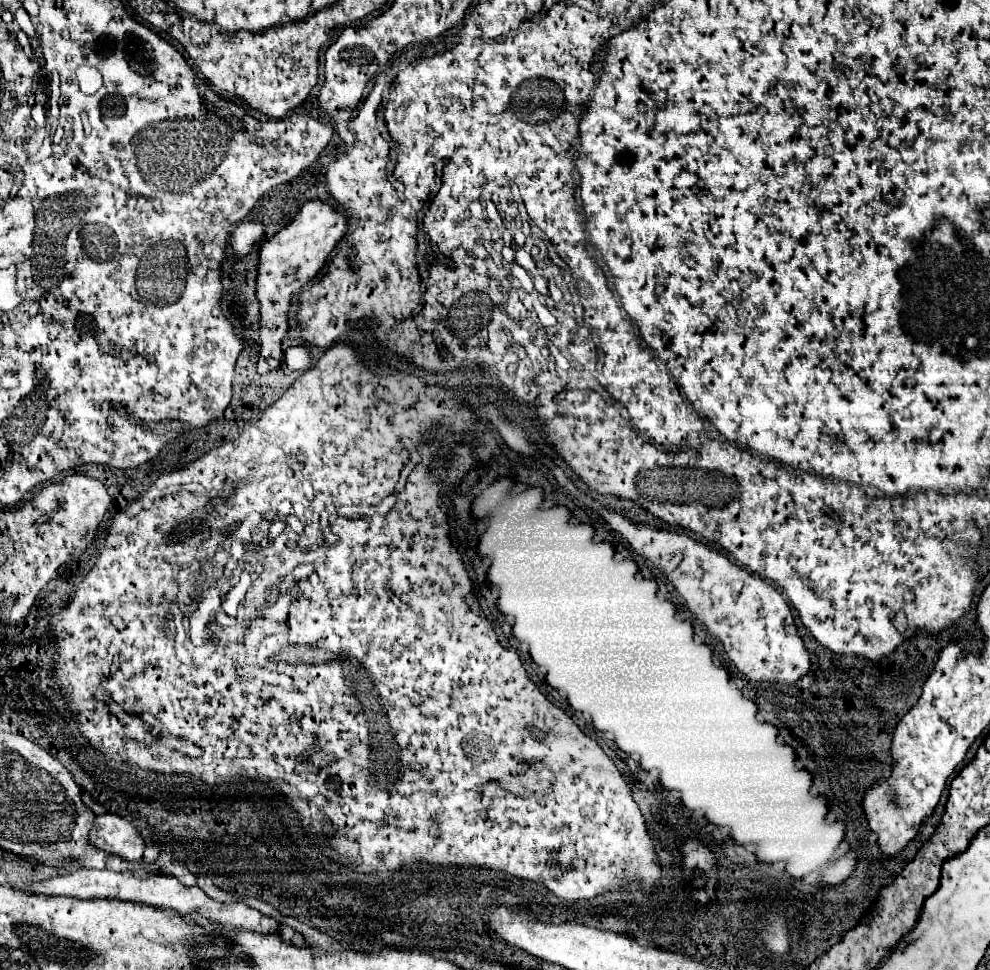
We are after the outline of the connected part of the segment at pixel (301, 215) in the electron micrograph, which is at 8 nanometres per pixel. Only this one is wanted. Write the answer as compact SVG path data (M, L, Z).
M310 200L302 206L290 226L280 230L276 236L264 240L258 248L258 276L256 276L256 298L260 304L260 354L256 372L268 374L280 366L282 338L288 332L286 312L290 308L292 294L306 286L346 232L348 220L320 200Z

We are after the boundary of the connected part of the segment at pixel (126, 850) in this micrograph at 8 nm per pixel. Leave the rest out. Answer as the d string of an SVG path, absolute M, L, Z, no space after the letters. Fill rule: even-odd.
M118 814L96 816L88 840L92 846L116 854L128 862L142 860L144 852L142 838L138 836L136 828Z

